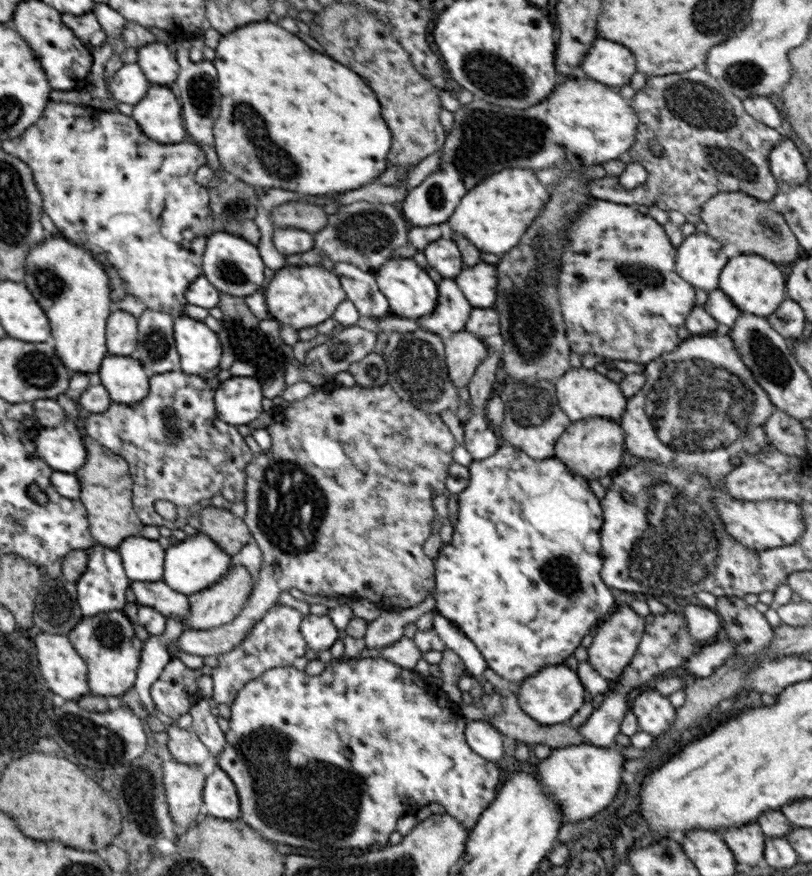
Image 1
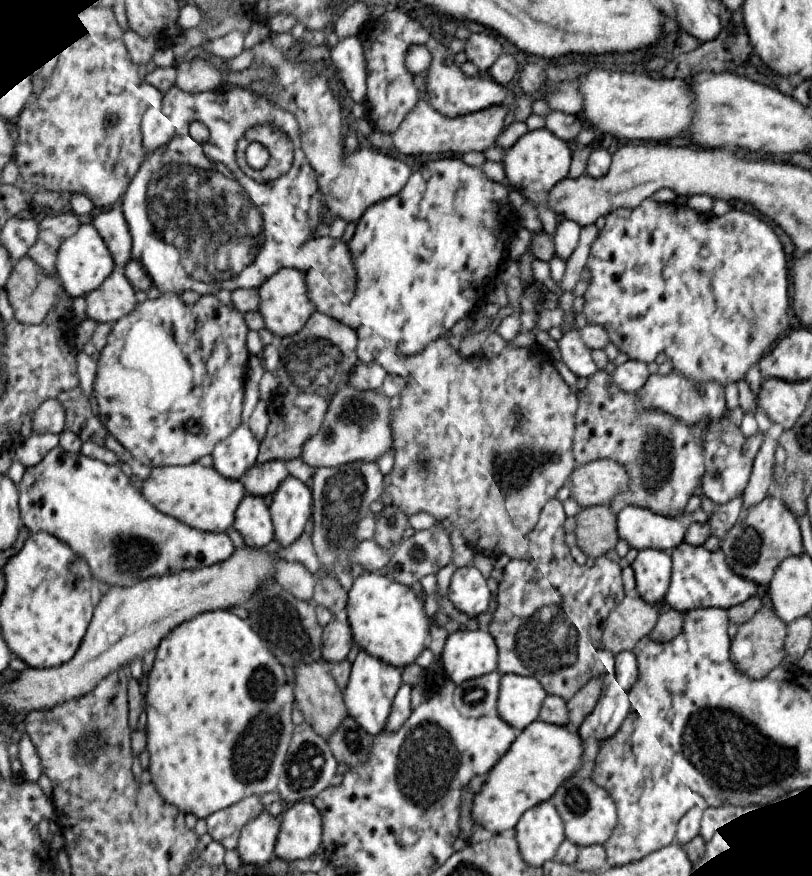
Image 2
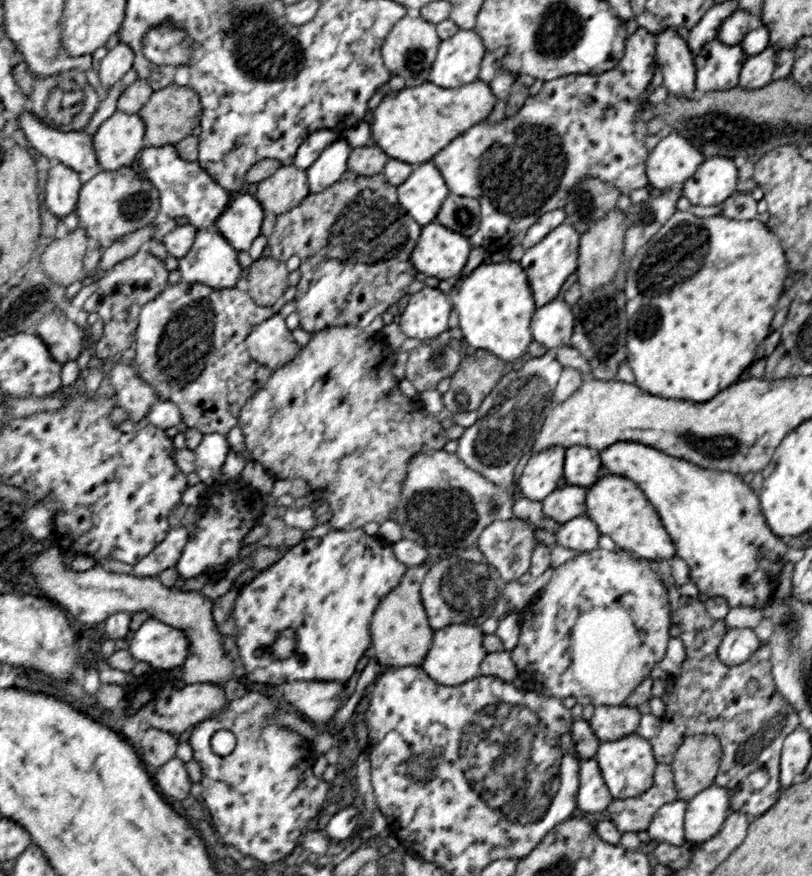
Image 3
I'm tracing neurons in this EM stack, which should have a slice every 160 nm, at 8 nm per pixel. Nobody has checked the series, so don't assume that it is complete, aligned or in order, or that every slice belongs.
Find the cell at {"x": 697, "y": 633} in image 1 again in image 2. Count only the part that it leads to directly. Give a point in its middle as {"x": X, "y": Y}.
{"x": 347, "y": 56}

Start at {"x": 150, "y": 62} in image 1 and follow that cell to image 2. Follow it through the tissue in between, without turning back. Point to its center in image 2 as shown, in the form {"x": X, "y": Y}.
{"x": 257, "y": 842}

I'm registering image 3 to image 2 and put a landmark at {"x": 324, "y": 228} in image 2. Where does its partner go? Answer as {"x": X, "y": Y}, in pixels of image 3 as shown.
{"x": 393, "y": 675}

